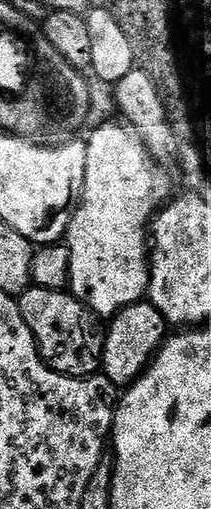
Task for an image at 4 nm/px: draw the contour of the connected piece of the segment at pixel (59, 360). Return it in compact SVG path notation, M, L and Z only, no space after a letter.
M30 287L18 298L20 314L36 340L40 358L56 373L67 377L94 377L104 364L104 334L101 322L71 292Z

